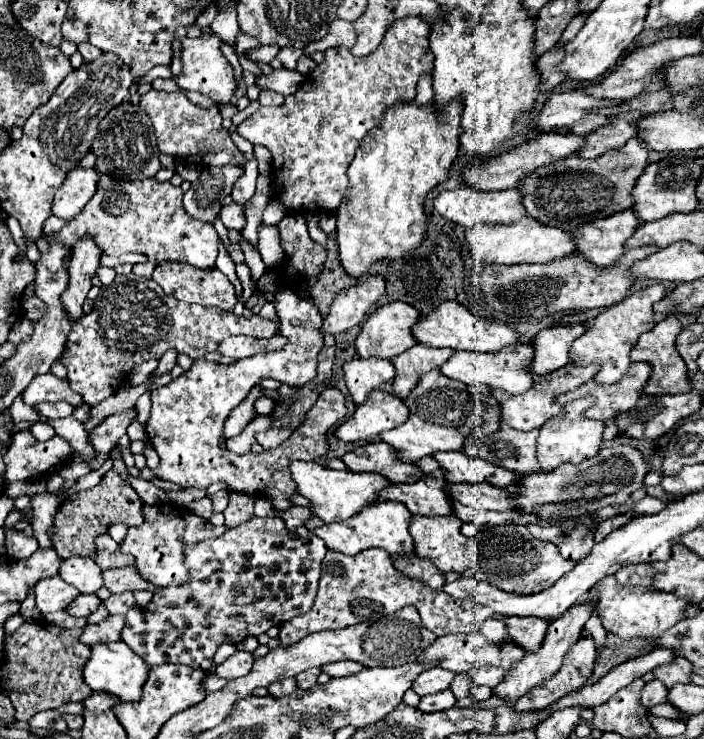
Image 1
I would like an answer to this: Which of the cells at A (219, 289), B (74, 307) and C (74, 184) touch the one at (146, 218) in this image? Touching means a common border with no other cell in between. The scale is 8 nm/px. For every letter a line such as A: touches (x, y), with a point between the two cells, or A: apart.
A: touches (186, 262)
B: touches (93, 240)
C: touches (87, 201)

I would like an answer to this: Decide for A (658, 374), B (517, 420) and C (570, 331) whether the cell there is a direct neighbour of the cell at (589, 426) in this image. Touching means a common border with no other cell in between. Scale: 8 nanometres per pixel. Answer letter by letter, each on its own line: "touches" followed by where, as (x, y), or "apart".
A: apart
B: touches (553, 417)
C: apart

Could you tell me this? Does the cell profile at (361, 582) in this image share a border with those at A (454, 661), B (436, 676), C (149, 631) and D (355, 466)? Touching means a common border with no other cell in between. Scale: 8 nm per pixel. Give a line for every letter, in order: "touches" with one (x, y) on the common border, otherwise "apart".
A: touches (457, 633)
B: apart
C: touches (314, 596)
D: apart

